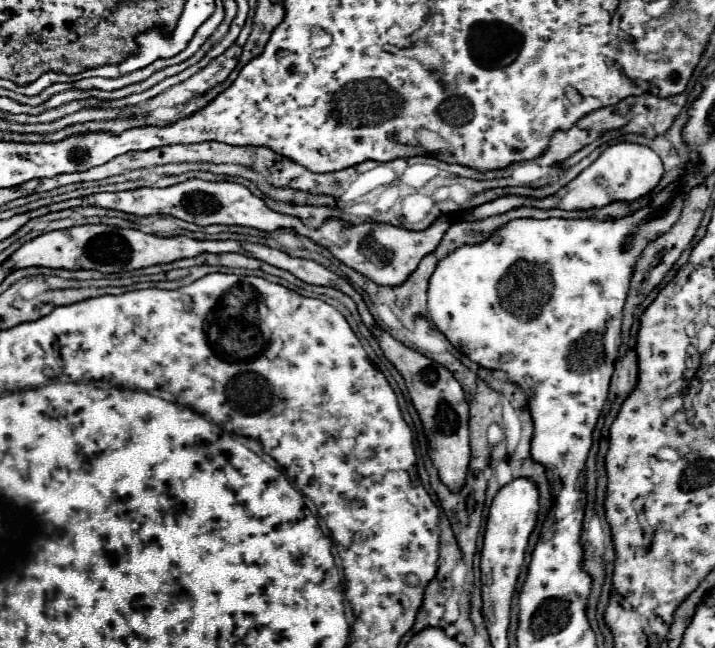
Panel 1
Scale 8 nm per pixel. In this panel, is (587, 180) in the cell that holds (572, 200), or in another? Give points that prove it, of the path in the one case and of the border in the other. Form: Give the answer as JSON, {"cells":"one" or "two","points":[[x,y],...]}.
{"cells":"one","points":[[583,191]]}

